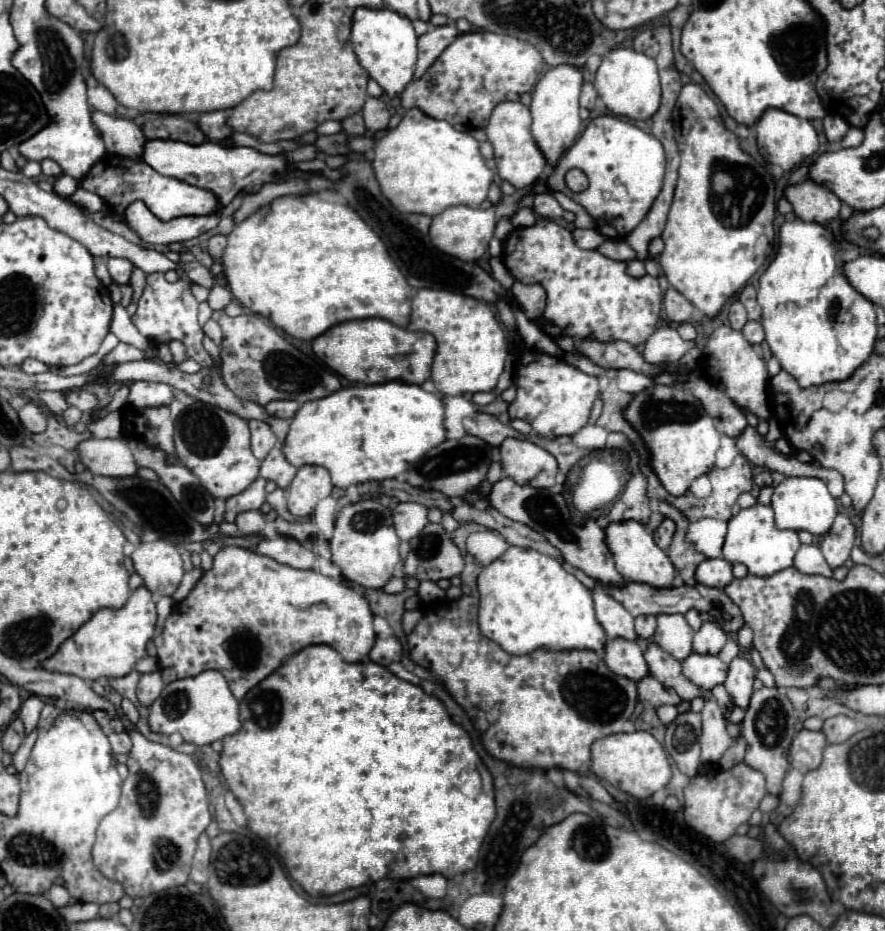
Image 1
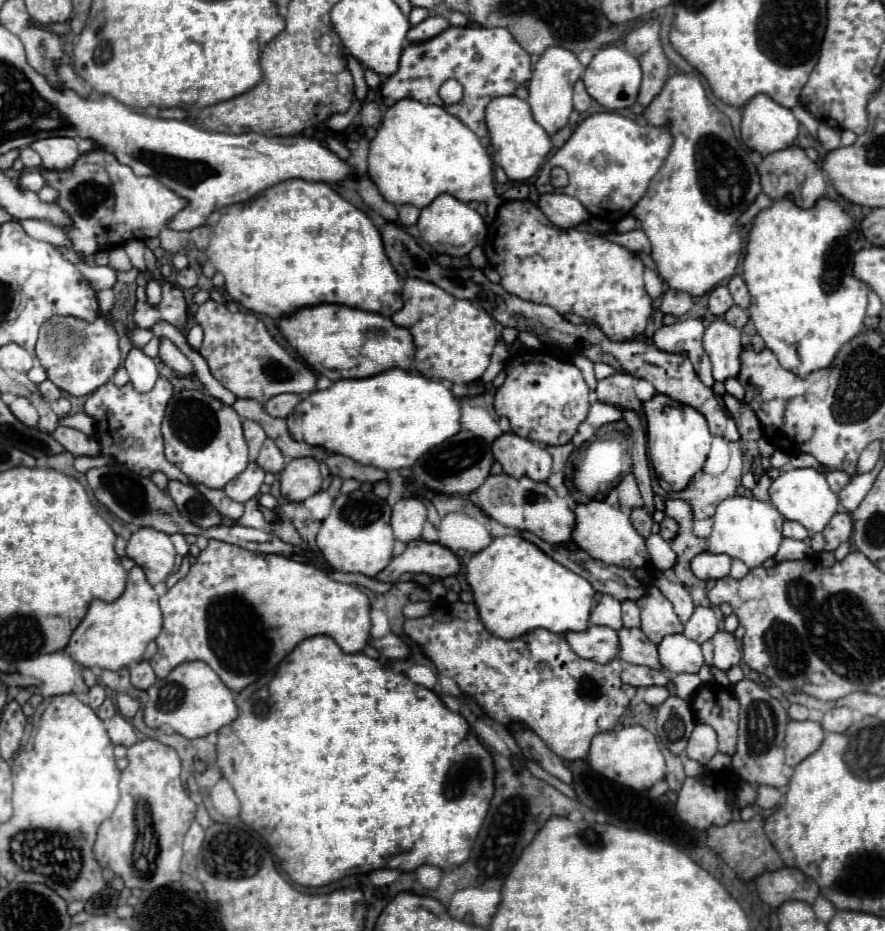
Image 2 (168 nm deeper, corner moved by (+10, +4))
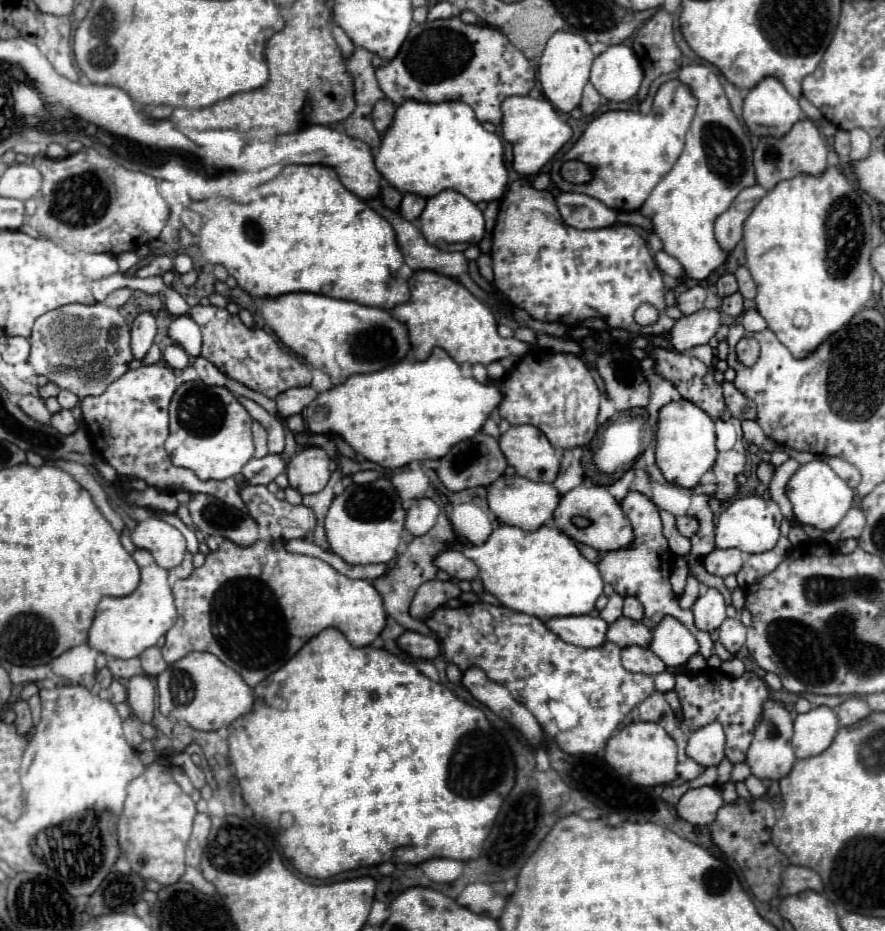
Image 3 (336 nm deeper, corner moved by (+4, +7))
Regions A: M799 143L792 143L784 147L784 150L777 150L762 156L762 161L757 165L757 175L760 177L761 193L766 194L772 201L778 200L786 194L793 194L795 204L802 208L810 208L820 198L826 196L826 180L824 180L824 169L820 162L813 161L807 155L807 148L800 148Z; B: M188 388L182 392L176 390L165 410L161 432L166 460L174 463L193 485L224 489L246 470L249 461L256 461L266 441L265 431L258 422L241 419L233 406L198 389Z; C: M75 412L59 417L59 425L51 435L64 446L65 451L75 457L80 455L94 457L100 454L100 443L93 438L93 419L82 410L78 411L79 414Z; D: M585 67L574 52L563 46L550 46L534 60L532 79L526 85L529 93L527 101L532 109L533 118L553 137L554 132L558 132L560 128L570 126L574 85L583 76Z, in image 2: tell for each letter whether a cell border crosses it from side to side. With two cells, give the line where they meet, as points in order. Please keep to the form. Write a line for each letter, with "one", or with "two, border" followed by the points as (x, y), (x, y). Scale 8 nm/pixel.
A: one
B: two, border (243, 419), (241, 421), (242, 432), (248, 449), (249, 460)
C: two, border (59, 425), (73, 427), (92, 437)
D: one

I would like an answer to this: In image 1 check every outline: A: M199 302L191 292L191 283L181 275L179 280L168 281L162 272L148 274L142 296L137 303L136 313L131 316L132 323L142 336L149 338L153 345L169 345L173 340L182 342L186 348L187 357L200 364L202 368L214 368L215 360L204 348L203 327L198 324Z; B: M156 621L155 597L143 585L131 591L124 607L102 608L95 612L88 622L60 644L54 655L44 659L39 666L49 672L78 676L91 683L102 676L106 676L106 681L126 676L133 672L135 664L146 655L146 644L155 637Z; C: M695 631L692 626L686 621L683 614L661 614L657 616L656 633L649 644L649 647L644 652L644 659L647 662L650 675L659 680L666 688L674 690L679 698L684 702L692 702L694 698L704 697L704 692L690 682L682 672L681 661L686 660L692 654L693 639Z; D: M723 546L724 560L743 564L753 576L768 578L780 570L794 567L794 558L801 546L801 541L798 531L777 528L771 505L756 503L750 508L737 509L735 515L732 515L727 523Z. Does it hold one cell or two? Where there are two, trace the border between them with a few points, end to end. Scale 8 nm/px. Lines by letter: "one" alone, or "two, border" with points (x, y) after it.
A: one
B: one
C: two, border (651, 643), (655, 642), (680, 661)
D: one

